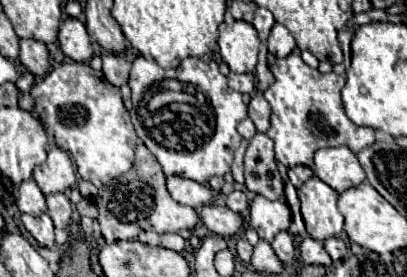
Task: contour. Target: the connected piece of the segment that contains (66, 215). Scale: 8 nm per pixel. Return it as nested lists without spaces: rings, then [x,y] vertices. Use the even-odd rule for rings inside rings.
[[[66,193],[46,195],[46,203],[48,203],[48,213],[50,213],[54,225],[56,227],[68,227],[70,215],[72,215],[72,203],[70,203],[68,195]]]

